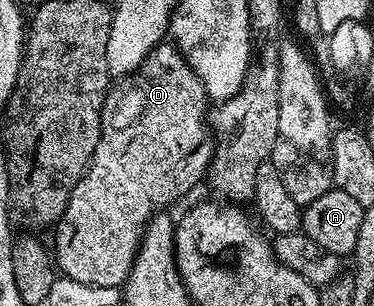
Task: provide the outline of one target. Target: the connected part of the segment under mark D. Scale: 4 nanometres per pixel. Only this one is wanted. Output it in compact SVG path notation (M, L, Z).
M162 42L156 44L156 46L151 50L151 54L147 56L141 65L135 69L134 72L129 73L127 76L122 76L120 79L116 81L110 87L109 91L105 93L105 101L103 102L103 110L101 111L101 137L99 138L99 146L95 146L95 154L91 158L91 162L89 163L89 168L83 174L83 178L74 186L71 190L71 198L67 202L67 210L63 210L63 214L61 215L61 219L57 221L55 225L55 233L57 232L57 237L54 238L52 247L55 249L55 264L56 267L59 269L60 275L67 279L74 279L75 282L81 283L89 283L91 286L97 287L115 287L120 289L122 285L124 285L125 279L129 276L129 271L131 270L131 266L135 262L135 258L137 257L137 248L141 245L141 235L145 233L145 225L149 223L150 220L153 219L155 213L158 210L164 209L161 208L164 206L168 200L173 200L176 198L177 195L185 196L188 194L189 191L192 190L193 187L196 186L200 180L204 181L206 179L208 170L209 170L209 163L213 160L213 145L215 143L215 137L211 131L211 125L207 119L209 113L211 111L211 101L209 95L205 93L205 87L203 86L203 82L197 75L195 74L195 70L191 70L191 66L187 62L187 58L183 58L183 54L177 49L177 45L172 42Z

